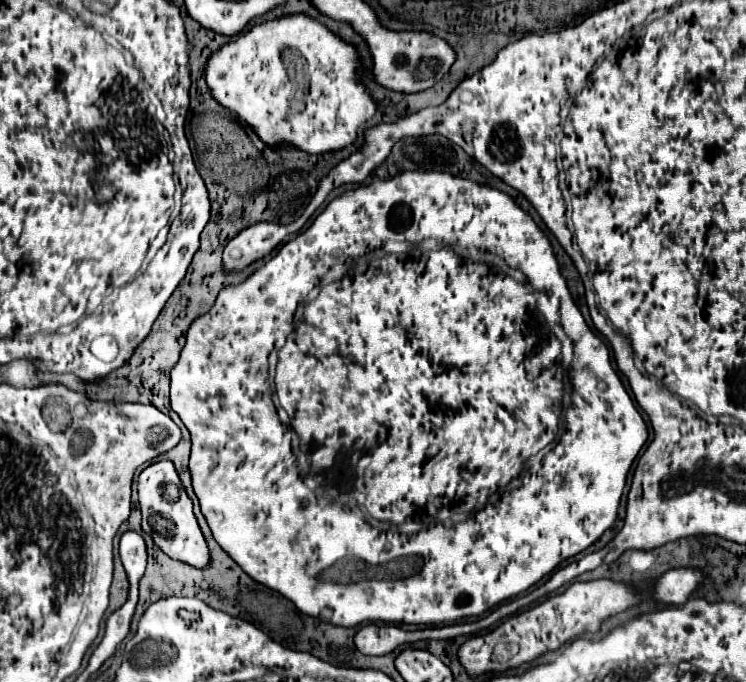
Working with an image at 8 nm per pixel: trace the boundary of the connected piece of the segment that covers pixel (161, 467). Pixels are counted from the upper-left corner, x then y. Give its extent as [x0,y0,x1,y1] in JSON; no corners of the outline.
[139,461,211,569]

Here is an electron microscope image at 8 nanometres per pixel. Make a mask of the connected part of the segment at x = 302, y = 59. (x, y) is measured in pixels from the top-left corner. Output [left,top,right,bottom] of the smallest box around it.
[205,15,375,153]

